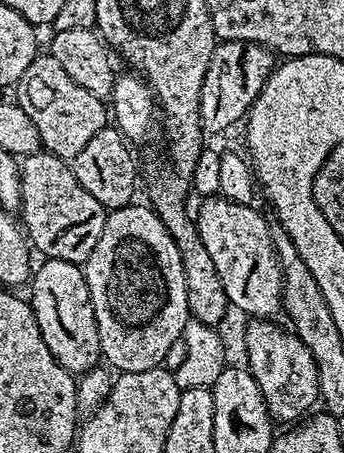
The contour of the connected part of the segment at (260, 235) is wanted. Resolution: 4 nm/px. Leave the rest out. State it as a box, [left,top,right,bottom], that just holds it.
[196,197,283,319]

